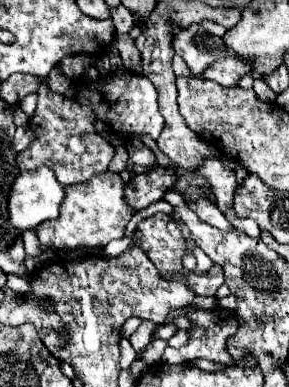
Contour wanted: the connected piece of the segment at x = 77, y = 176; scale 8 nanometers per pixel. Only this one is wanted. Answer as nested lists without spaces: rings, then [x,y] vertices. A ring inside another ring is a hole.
[[[41,77],[37,95],[39,95],[39,103],[33,117],[29,119],[29,129],[35,133],[35,139],[25,151],[17,155],[17,167],[37,169],[45,165],[55,173],[57,181],[63,187],[87,183],[91,175],[105,173],[109,161],[115,154],[115,147],[101,133],[97,133],[95,111],[75,99],[67,99],[59,93],[49,91],[47,77]]]

